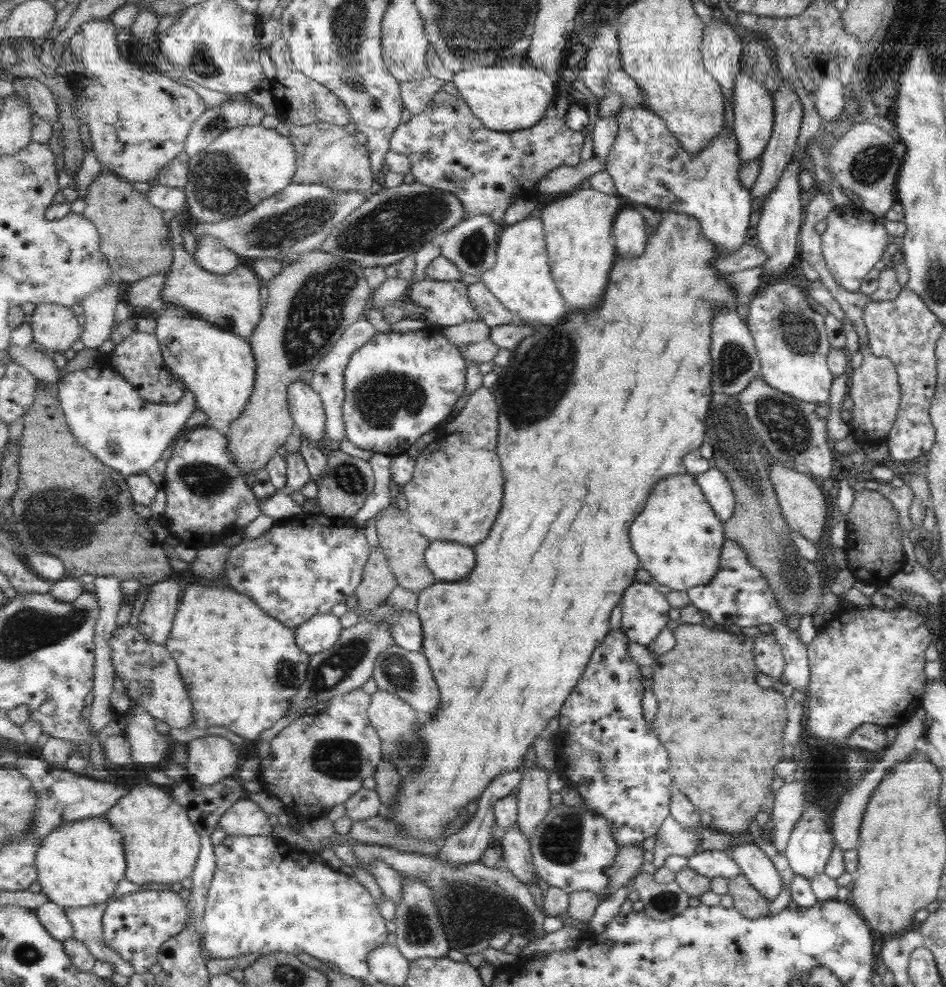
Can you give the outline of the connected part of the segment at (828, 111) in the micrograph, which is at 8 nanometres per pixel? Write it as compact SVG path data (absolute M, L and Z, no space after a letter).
M834 76L822 79L815 90L814 107L822 120L835 119L843 110L843 86Z

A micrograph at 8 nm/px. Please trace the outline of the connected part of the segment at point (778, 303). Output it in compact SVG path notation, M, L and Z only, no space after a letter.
M781 281L764 282L748 305L745 322L760 364L760 379L797 400L827 403L833 376L826 365L829 346L823 317L807 305L804 291Z

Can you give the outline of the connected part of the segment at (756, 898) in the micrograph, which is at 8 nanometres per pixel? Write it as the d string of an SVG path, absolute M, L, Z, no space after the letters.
M741 873L727 879L728 892L731 894L732 907L745 917L757 918L767 913L768 903L761 893L748 883Z

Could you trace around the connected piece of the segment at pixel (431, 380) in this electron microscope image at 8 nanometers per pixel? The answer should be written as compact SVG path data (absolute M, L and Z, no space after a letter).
M427 325L422 329L407 331L405 333L391 331L388 333L378 332L369 342L367 342L367 344L365 344L365 346L357 349L351 355L351 360L345 371L346 399L344 400L343 412L347 438L356 447L363 450L370 450L373 454L383 453L395 458L401 453L405 453L407 448L412 444L416 444L417 440L419 440L423 434L438 430L442 427L457 411L458 407L460 407L462 403L461 396L463 396L463 392L465 392L465 384L467 384L467 378L465 378L465 374L467 374L467 364L468 362L459 347L452 343L449 338L445 338L445 336L441 334L441 328L437 326Z

